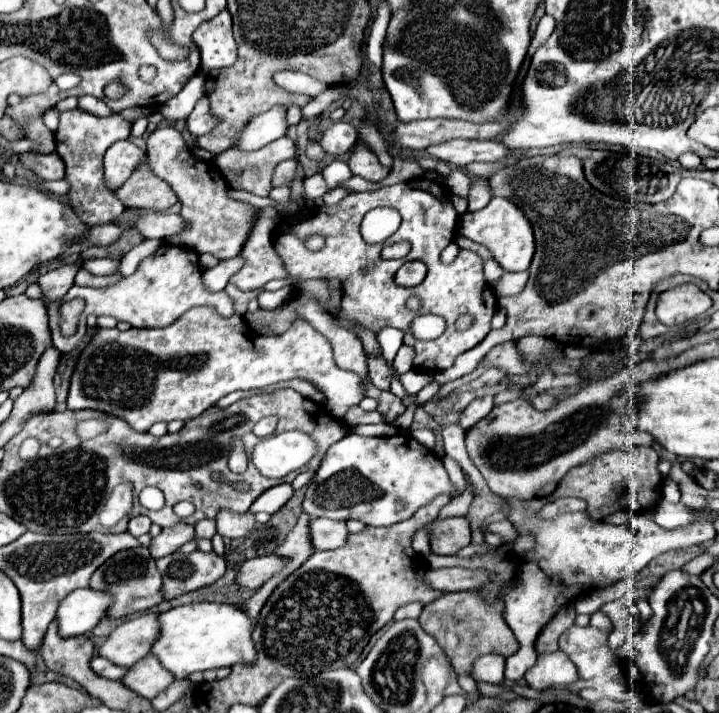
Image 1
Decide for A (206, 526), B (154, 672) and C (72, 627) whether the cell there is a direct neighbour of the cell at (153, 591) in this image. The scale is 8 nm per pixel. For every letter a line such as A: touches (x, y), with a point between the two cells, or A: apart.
A: apart
B: apart
C: touches (105, 593)

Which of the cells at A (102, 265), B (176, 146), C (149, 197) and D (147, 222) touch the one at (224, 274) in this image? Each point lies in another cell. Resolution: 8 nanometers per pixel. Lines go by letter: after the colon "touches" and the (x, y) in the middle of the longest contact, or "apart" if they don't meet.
A: apart
B: touches (229, 258)
C: apart
D: apart

